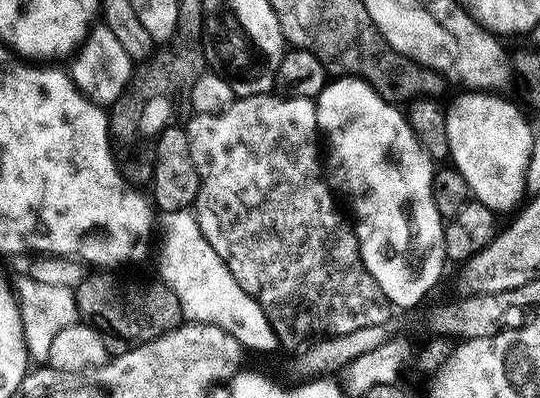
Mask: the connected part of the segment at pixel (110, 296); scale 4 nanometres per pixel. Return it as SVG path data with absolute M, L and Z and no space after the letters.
M115 272L84 275L73 290L73 303L79 307L82 323L98 328L104 334L112 332L120 336L127 346L147 343L184 323L181 302L169 285L158 278L134 280Z

